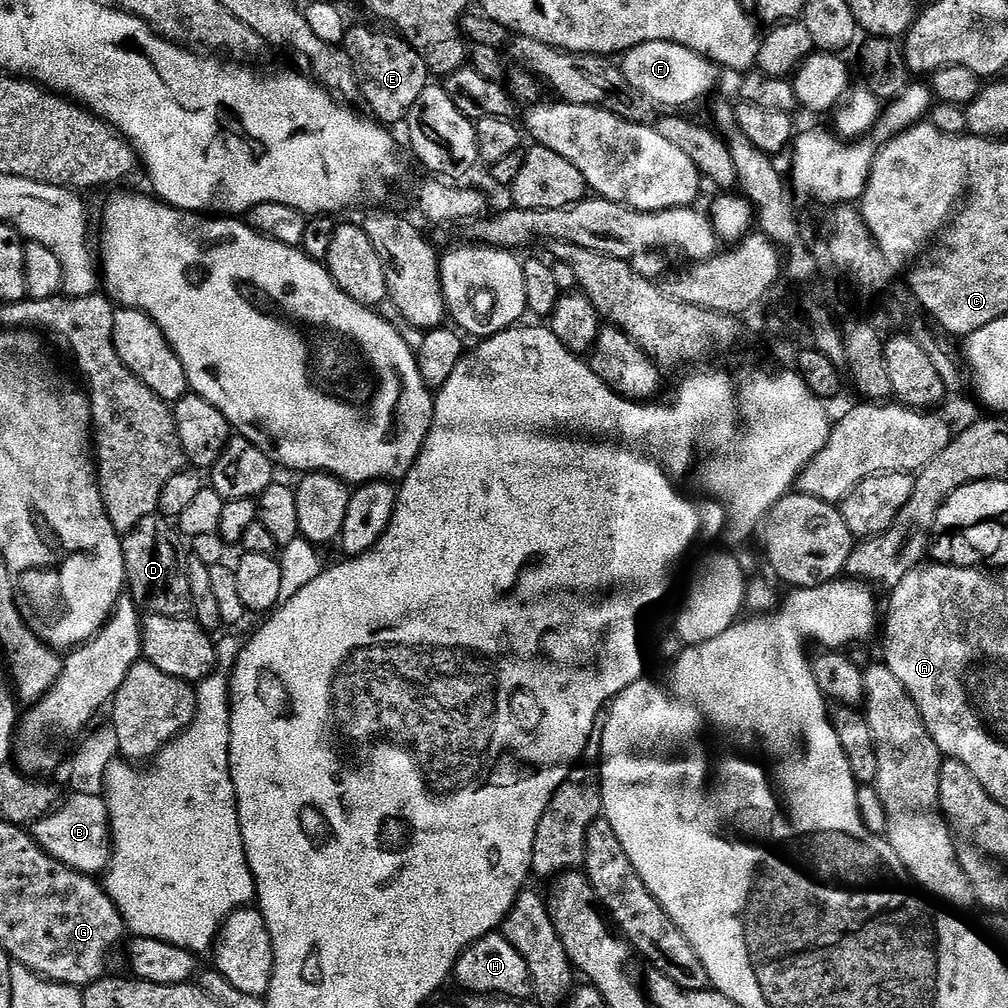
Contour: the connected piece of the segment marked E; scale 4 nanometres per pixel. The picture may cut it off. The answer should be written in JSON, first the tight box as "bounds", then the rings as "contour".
{"bounds":[342,27,430,126],"contour":[[[349,27],[342,49],[349,56],[359,95],[368,103],[369,110],[373,112],[371,115],[381,125],[393,126],[399,120],[400,123],[407,121],[408,111],[414,102],[418,102],[418,94],[430,87],[430,73],[418,50],[414,50],[403,36],[388,32]]]}

